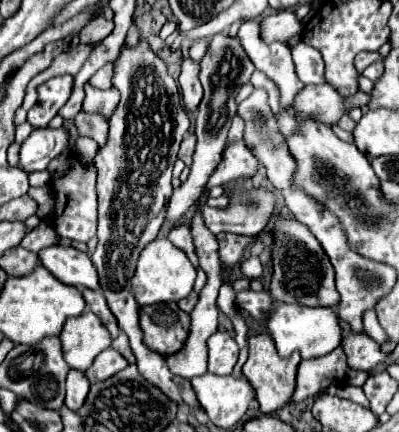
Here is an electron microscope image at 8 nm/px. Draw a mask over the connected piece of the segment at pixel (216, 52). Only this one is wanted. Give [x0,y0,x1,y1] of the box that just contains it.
[165,32,255,224]

